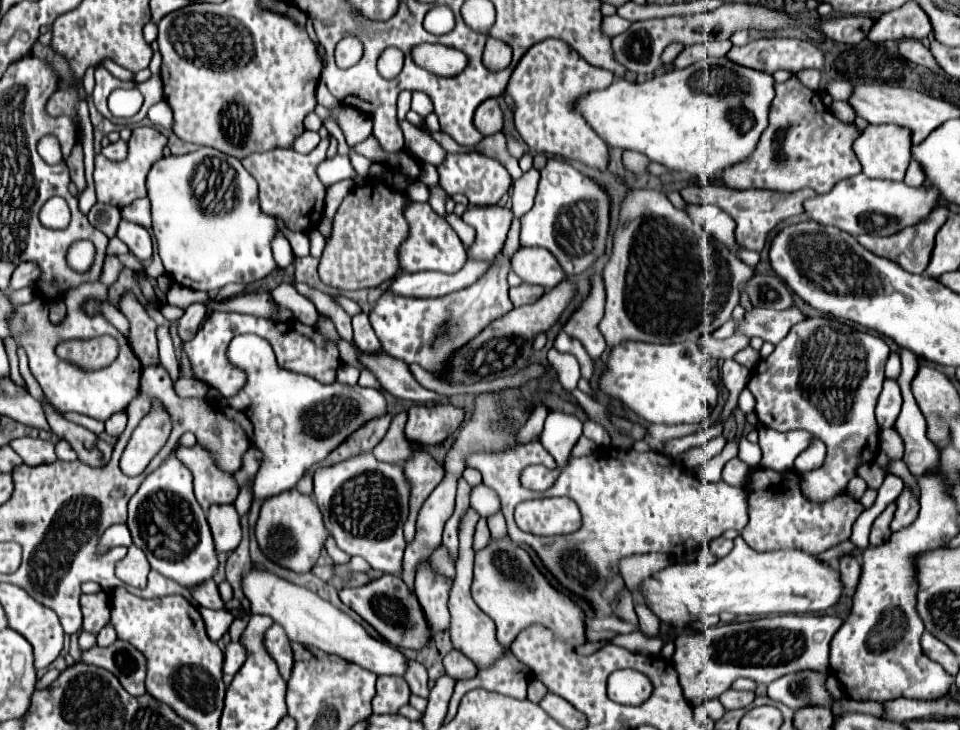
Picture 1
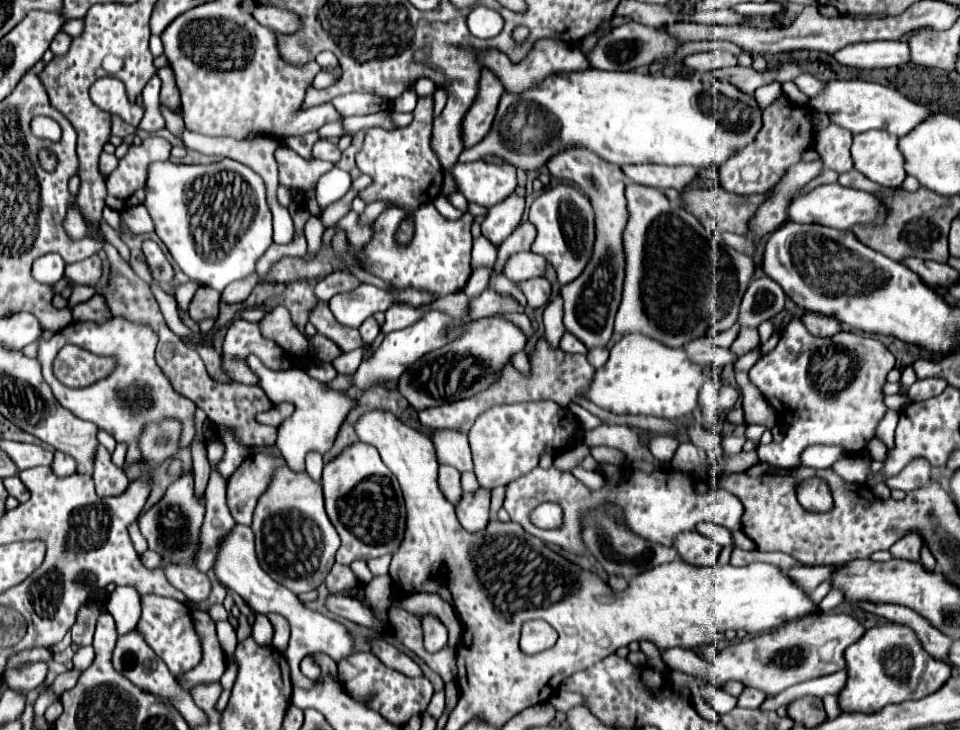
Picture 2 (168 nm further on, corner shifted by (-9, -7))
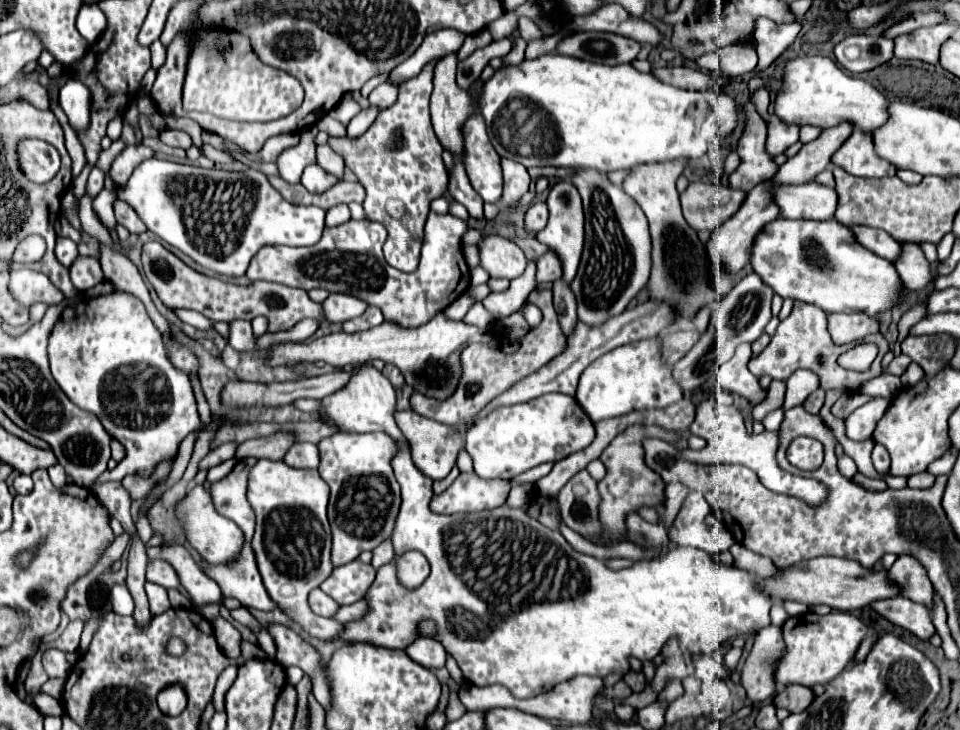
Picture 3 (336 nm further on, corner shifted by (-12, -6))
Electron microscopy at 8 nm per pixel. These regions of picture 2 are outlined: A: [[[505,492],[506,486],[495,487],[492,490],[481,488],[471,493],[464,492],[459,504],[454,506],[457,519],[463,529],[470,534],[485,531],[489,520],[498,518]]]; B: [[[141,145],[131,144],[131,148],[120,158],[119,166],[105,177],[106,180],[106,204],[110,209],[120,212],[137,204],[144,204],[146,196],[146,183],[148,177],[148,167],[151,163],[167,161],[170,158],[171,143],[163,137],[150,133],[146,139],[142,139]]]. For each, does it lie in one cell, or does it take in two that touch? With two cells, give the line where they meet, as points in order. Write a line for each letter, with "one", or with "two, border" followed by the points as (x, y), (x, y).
A: two, border (490, 490), (489, 505), (489, 519)
B: one

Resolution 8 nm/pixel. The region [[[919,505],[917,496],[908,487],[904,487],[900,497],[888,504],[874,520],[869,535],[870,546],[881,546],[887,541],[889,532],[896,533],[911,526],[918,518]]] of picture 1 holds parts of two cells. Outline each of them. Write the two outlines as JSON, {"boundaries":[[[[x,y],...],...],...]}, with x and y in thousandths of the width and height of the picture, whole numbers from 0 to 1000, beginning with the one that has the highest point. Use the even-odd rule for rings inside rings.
{"boundaries":[[[[946,667],[941,668],[940,677],[932,688],[934,697],[932,697],[931,711],[927,716],[927,730],[933,730],[949,721],[956,710],[957,703],[958,686]]],[[[928,688],[928,690],[925,690],[921,700],[919,700],[919,704],[910,712],[905,733],[907,749],[918,748],[924,741],[927,716],[929,711],[931,711],[932,697],[934,697],[933,688]]]]}

